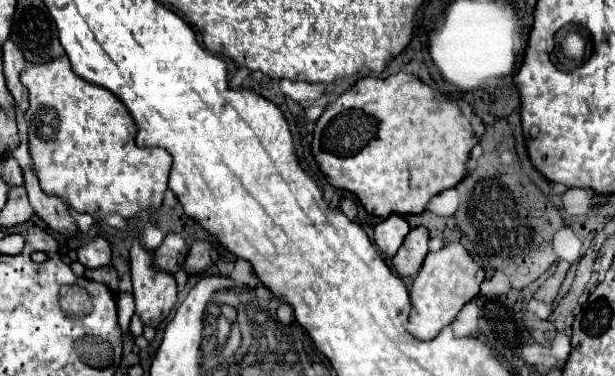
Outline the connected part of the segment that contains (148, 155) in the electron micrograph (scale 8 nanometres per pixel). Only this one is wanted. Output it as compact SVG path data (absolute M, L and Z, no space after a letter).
M60 57L46 65L30 65L22 71L22 85L30 93L30 109L24 113L28 123L28 145L34 161L34 171L40 179L40 187L48 195L56 195L78 213L88 213L100 223L106 215L118 213L124 219L136 217L140 211L156 209L162 205L168 189L168 175L172 169L172 157L160 149L144 149L136 145L136 123L116 95L108 89L92 85L78 77L68 57Z

